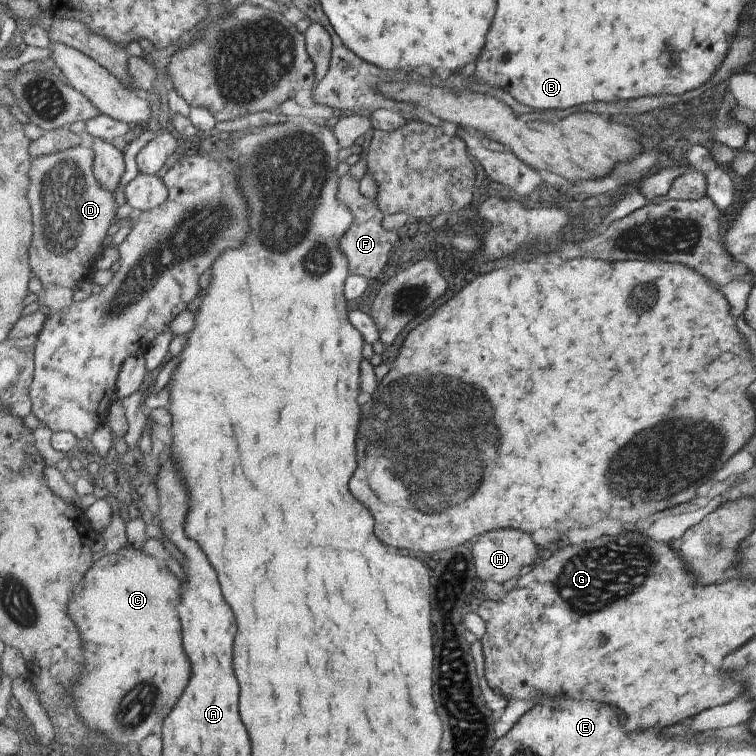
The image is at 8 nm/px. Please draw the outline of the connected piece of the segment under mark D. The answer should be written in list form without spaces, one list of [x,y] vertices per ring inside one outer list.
[[[77,146],[65,152],[41,156],[33,162],[29,202],[33,202],[35,238],[31,246],[30,265],[43,289],[50,285],[77,289],[97,271],[96,260],[110,245],[109,224],[118,215],[114,192],[101,186],[94,173],[95,150]]]

